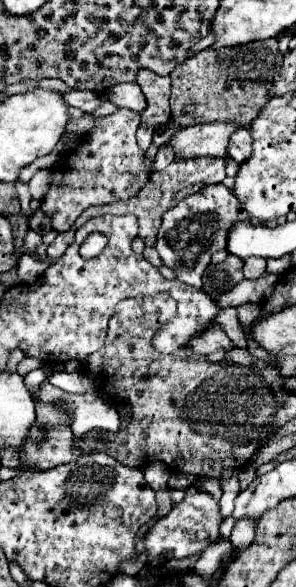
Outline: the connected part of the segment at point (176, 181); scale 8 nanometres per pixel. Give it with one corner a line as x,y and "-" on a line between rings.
191,158
191,160
175,160
167,170
161,172
151,172
147,184
139,190
139,196
133,196
131,200
123,200
123,202
115,202
115,204
105,204
105,206
91,206
83,212
83,216
79,216
79,220
75,220
75,224
71,226
71,230
61,232
47,248
47,258
59,258
65,248
73,242
73,236
77,232
77,228
81,228
89,218
95,216
103,216
103,214
135,214
139,218
139,238
145,242
145,252
143,256
155,266
161,268
163,260
159,260
159,254
155,252
155,234
159,230
161,224
161,214
165,210
169,210
179,198
197,192
197,188
201,188
203,184
215,184
221,182
225,178
225,160
223,158

